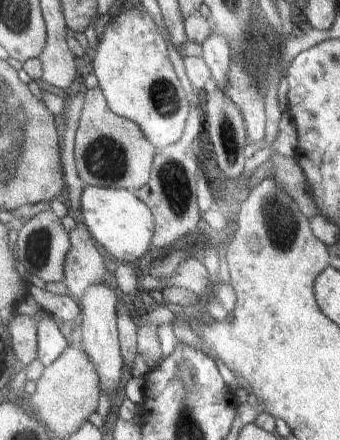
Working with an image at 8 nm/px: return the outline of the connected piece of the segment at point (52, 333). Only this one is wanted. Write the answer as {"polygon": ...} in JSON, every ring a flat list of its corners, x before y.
{"polygon":[[41,310,38,318,38,358,48,367,68,349,62,330,57,326,56,319,45,310]]}

